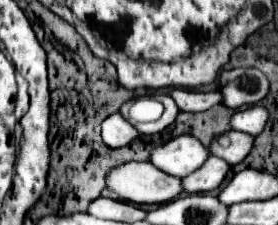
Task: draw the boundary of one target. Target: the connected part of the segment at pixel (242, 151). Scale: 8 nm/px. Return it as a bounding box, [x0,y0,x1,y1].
[209,130,255,166]

